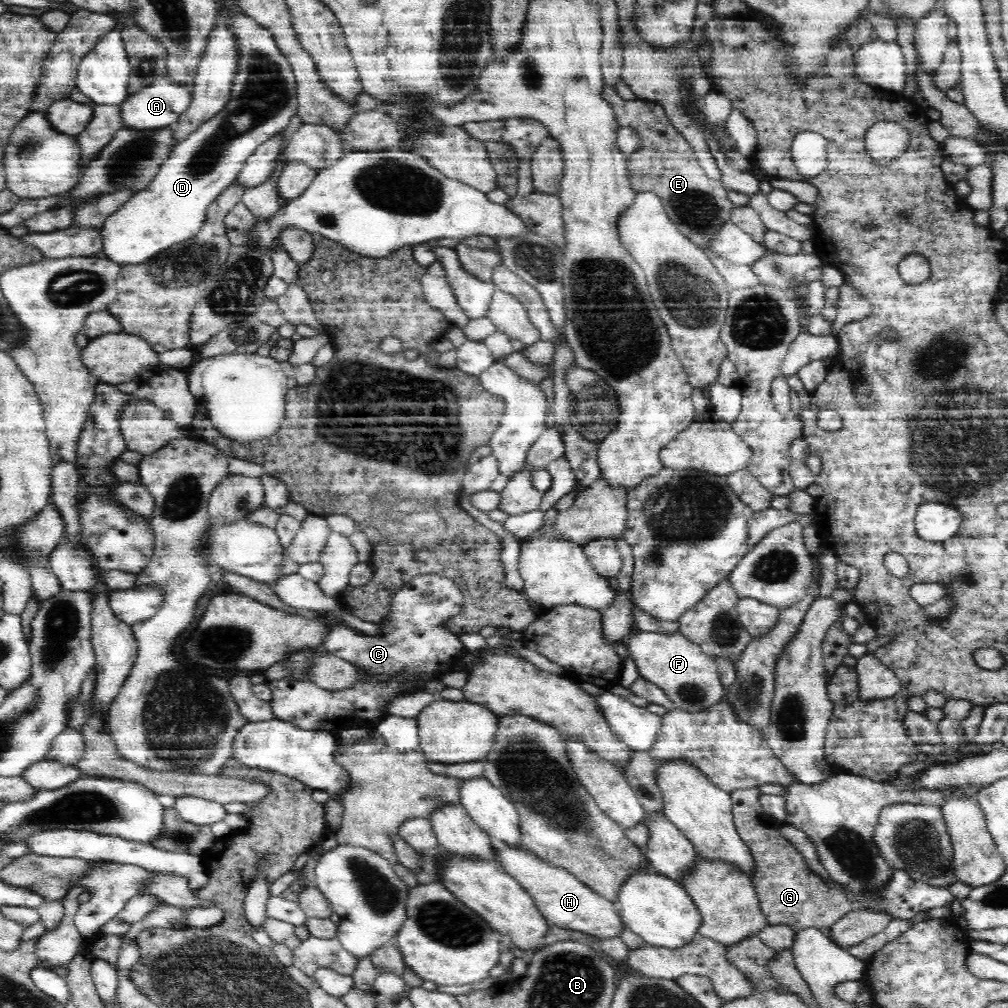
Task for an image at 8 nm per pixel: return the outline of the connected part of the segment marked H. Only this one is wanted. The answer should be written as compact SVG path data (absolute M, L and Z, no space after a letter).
M499 843L496 849L500 849L496 856L500 868L513 876L532 895L540 913L553 925L586 932L596 936L596 939L616 938L626 930L626 923L620 915L620 905L596 893L576 875L540 860L526 848Z

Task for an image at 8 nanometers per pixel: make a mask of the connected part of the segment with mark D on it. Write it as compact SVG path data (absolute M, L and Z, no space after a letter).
M222 3L218 5L221 12L224 12L224 17L227 17L227 28L235 39L237 54L239 54L229 101L218 114L200 124L183 141L176 143L168 158L159 166L152 182L138 194L133 194L126 205L107 218L101 230L103 237L101 255L120 266L142 264L150 260L154 254L161 254L168 248L196 236L202 230L208 208L216 198L220 197L220 194L223 194L223 190L236 181L242 164L260 145L281 134L288 126L290 118L296 116L298 101L294 73L286 55L282 54L279 46L276 45L272 31L245 13L234 13L234 11L227 13Z

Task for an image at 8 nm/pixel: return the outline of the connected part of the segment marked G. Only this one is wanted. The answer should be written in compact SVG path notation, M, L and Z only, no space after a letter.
M742 789L731 792L733 818L740 838L750 847L756 863L755 874L750 876L760 899L760 909L770 925L786 925L795 931L804 929L828 929L840 918L856 908L848 897L828 885L820 874L814 872L800 853L780 832L782 823L764 821L766 813L760 805L761 792Z

